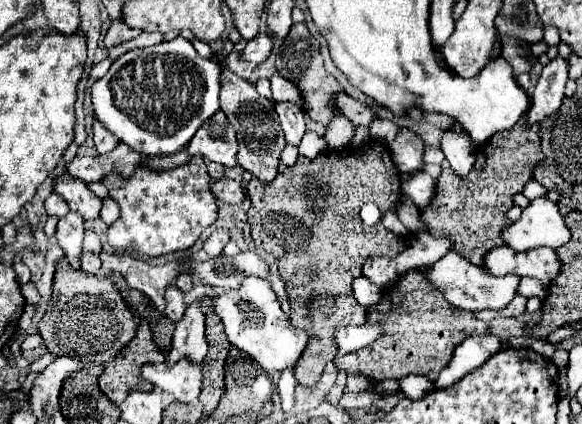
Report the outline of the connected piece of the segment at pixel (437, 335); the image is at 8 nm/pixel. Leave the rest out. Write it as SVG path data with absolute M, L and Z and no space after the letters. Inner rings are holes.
M415 270L407 271L375 309L369 309L367 321L377 321L385 327L385 335L365 349L353 351L349 357L337 357L335 365L341 371L353 375L365 375L367 379L401 379L407 375L425 375L435 381L441 369L451 361L453 349L465 339L475 335L489 335L489 323L477 321L473 313L451 307L443 294Z

